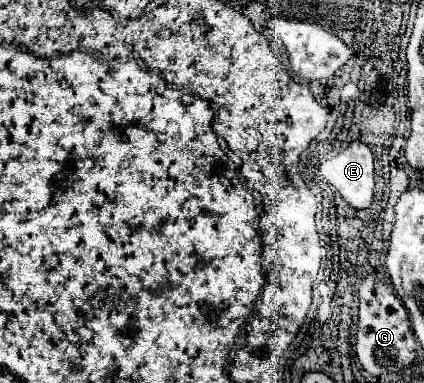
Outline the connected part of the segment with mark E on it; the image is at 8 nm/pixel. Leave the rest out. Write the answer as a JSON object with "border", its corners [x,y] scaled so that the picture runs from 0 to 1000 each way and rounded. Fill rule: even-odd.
{"border":[[[840,368],[835,379],[821,379],[797,405],[769,415],[750,436],[750,457],[759,457],[769,467],[769,478],[778,473],[774,483],[783,493],[781,483],[788,483],[797,493],[797,504],[807,509],[807,520],[821,525],[830,540],[868,546],[877,535],[877,520],[882,520],[882,410],[877,410],[877,394],[868,379],[858,379],[849,368]]]}

